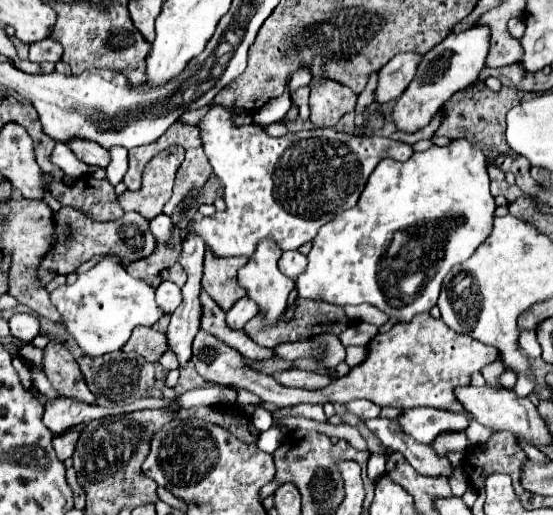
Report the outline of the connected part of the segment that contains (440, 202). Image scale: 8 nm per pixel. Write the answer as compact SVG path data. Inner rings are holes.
M454 139L444 147L432 145L422 153L414 153L404 163L384 159L372 171L356 207L334 217L314 237L312 251L308 253L308 267L296 279L298 296L302 299L312 299L312 301L326 301L332 305L370 303L382 309L392 321L410 321L414 315L426 313L436 305L442 279L452 269L452 265L468 259L478 249L478 245L482 245L488 239L494 225L494 209L496 209L496 203L490 193L488 161L484 153L476 149L472 143L468 143L466 139ZM424 223L438 223L442 227L442 255L436 255L436 273L430 273L424 279L424 283L418 285L418 291L414 295L406 295L400 289L396 289L398 279L394 281L390 275L386 275L390 271L382 271L386 267L382 265L382 261L386 257L386 251L396 231L406 231L408 227L420 227Z

